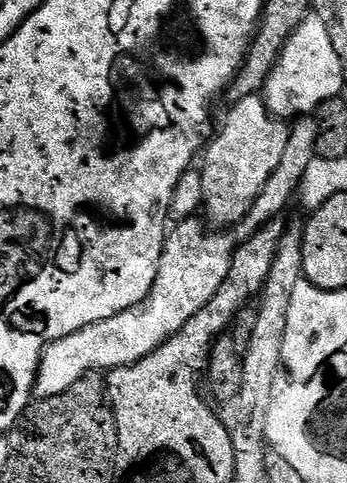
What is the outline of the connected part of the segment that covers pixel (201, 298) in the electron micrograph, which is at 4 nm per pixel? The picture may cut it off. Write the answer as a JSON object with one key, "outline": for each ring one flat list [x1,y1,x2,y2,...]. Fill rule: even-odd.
{"outline":[[198,216,179,221,174,227,167,233,166,244,162,247,156,284,139,306,108,320,100,320,80,332,72,332,72,336,64,336,42,351,34,381,35,399,60,396,60,392,68,392,72,384,95,372,109,372,118,366,136,364,167,338,180,332,180,328,184,328,184,324,188,324,188,320,192,320,192,316,216,296,216,288,220,288,224,276,228,276,235,239,226,235,229,233,211,228]]}

